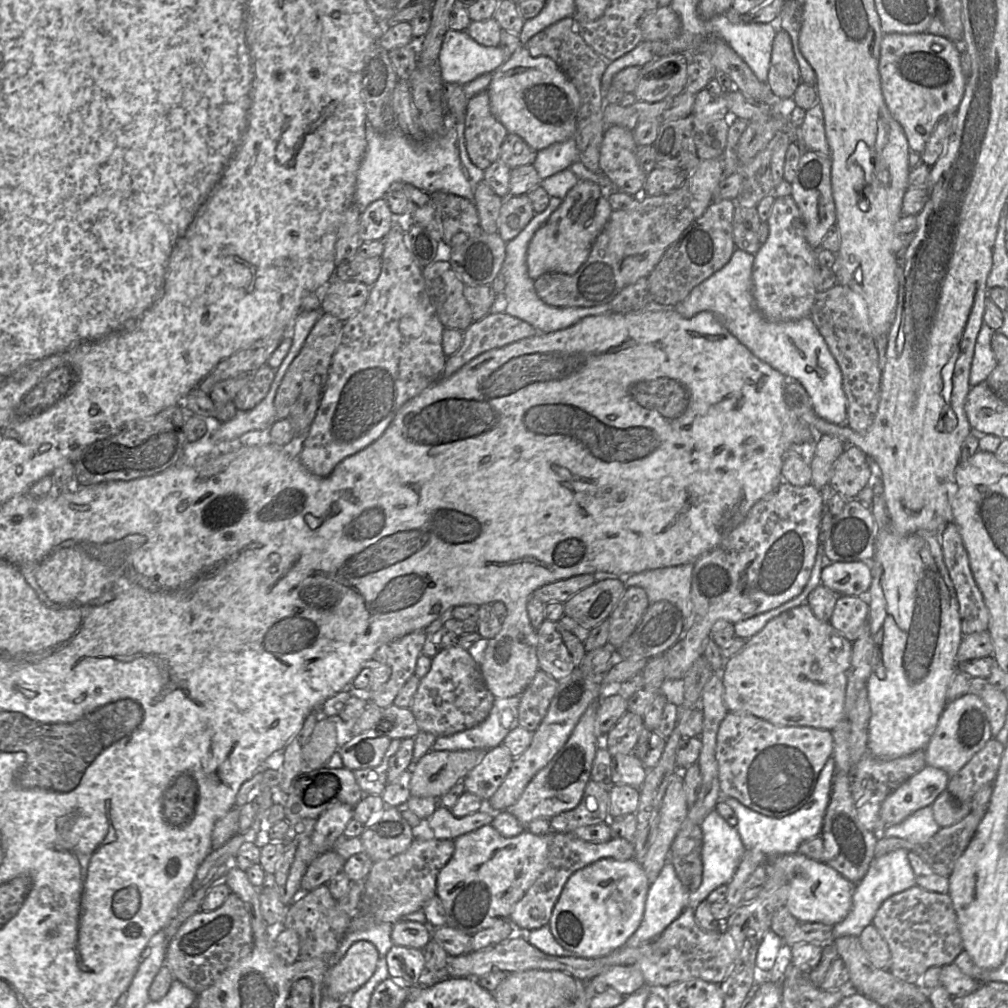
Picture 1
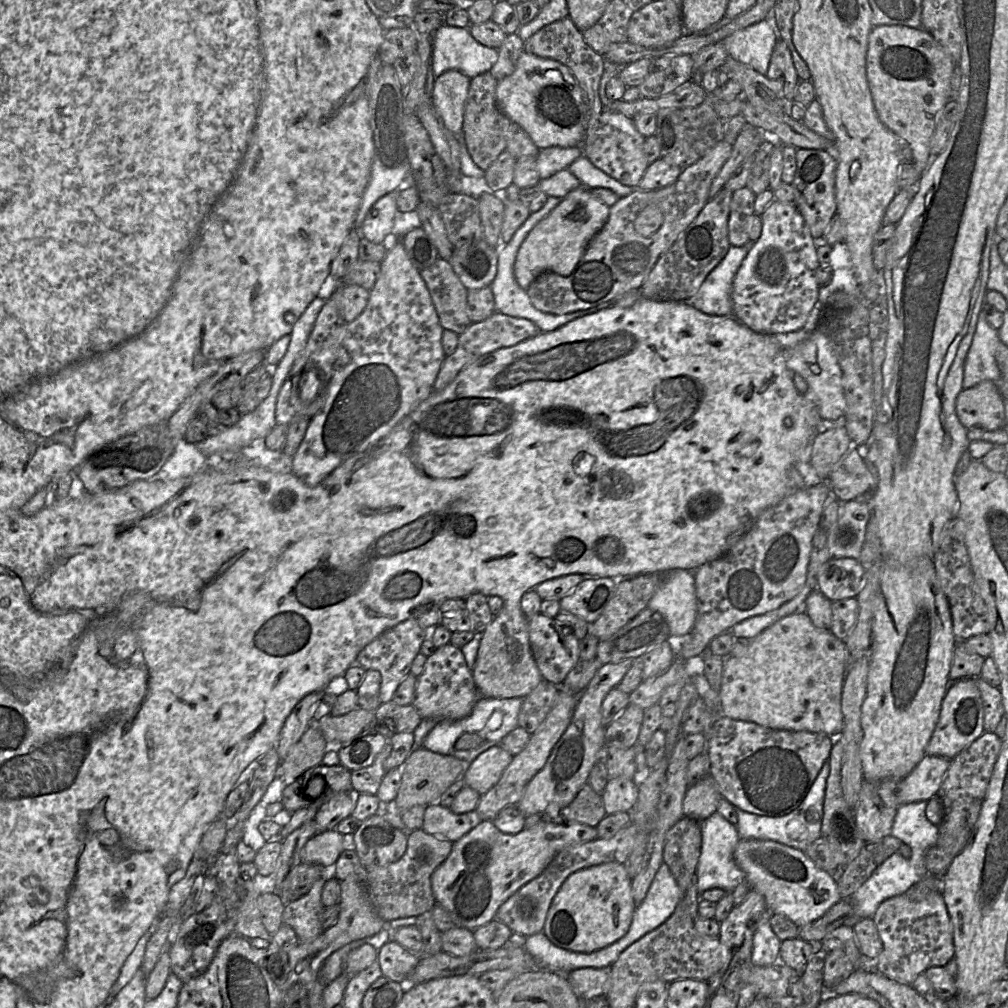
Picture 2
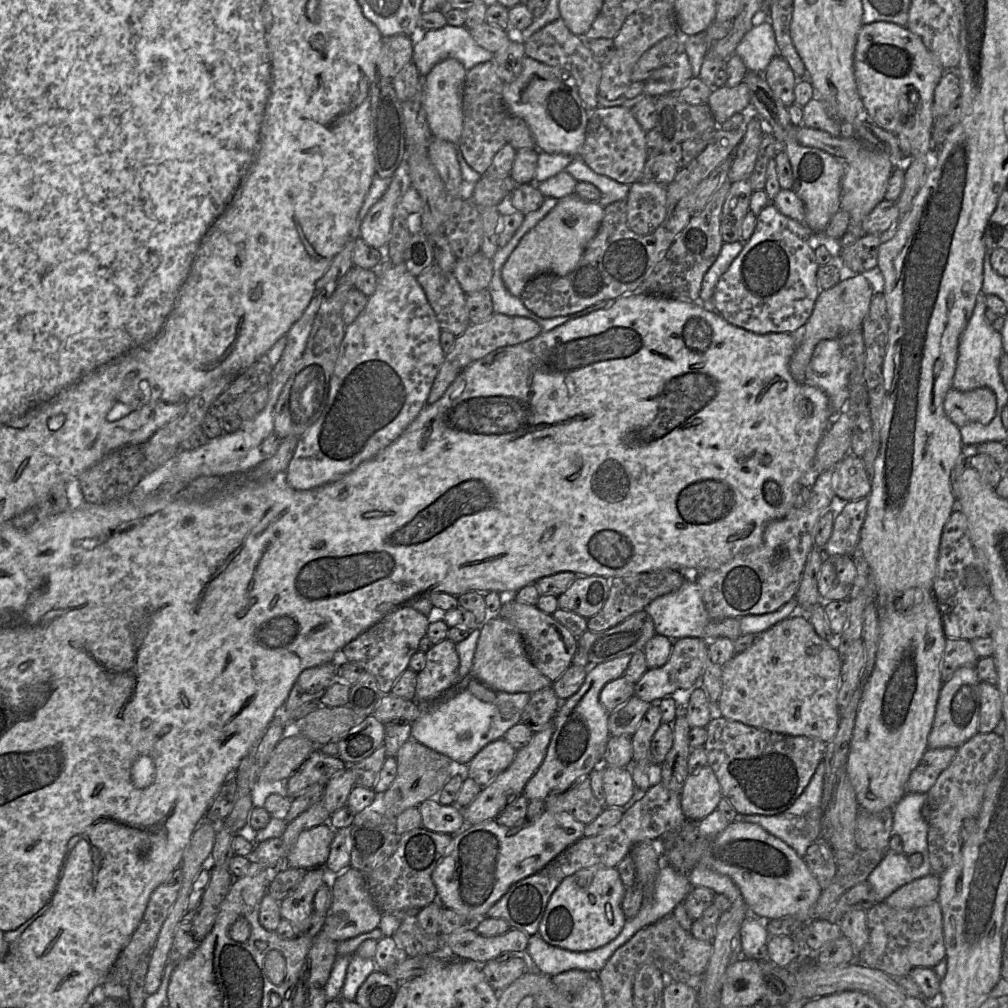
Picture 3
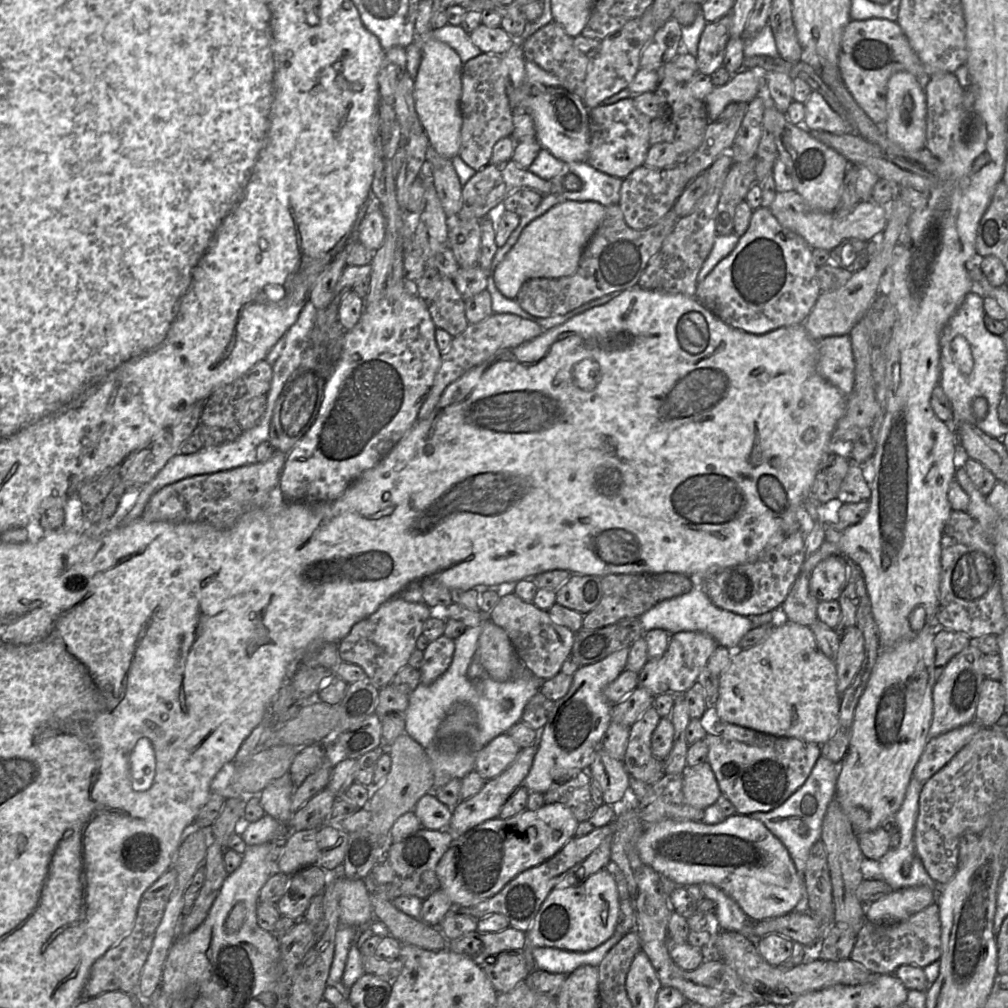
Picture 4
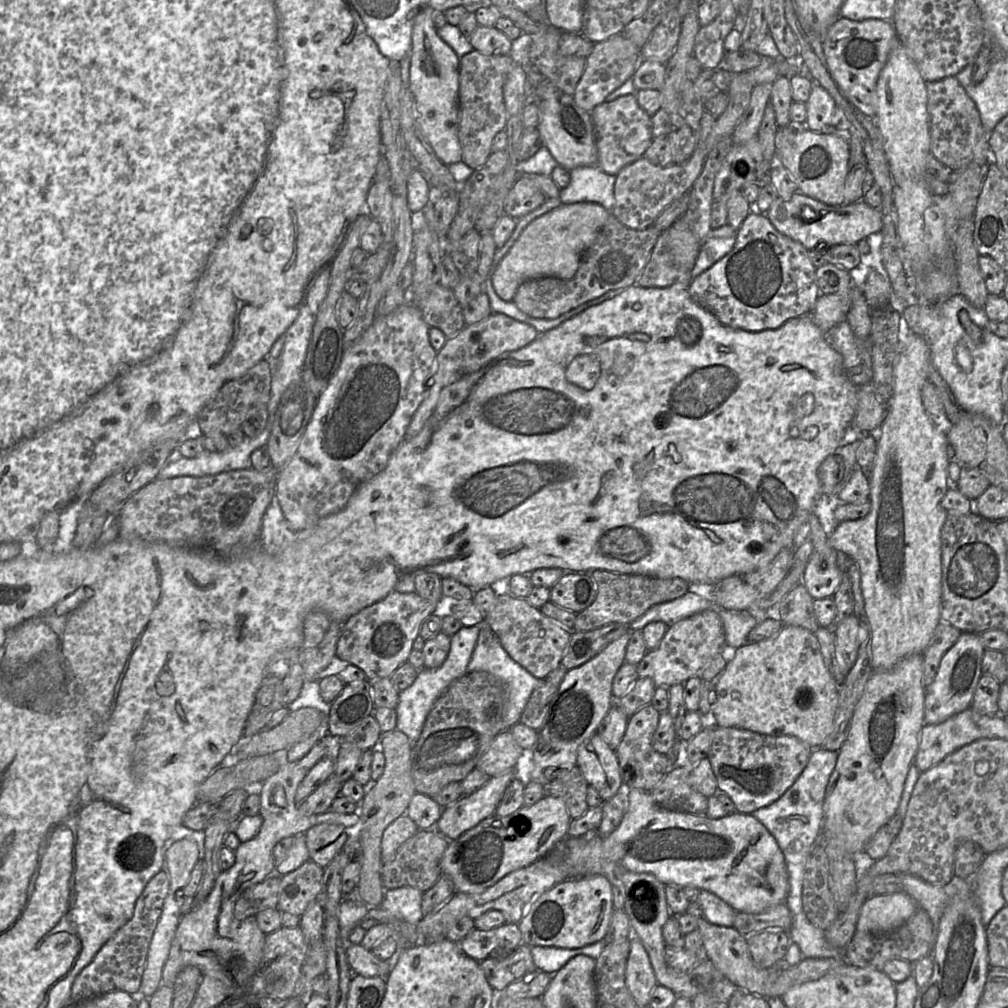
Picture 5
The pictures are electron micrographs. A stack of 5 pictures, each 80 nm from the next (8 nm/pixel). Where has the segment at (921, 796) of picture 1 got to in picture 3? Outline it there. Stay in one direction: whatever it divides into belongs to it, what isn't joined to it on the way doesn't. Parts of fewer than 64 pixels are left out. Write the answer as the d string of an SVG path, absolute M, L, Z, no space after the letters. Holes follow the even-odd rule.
M928 748L907 782L907 793L926 794L939 775L950 765L958 748Z

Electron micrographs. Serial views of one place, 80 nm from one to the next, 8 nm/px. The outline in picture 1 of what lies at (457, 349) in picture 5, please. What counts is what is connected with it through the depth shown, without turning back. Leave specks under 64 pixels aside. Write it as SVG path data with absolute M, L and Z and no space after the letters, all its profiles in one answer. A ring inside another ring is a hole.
M489 313L474 321L464 332L460 349L447 357L441 378L447 378L480 354L521 339L532 337L537 330L524 320L506 313Z

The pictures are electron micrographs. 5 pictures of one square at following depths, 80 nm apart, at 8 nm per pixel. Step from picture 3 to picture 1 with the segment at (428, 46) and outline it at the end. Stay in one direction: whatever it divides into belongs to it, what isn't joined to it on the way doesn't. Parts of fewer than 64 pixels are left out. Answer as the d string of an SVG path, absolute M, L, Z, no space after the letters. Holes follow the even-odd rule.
M448 30L439 54L441 77L446 84L465 85L485 73L495 72L506 57L500 46L490 47L478 44L467 31Z

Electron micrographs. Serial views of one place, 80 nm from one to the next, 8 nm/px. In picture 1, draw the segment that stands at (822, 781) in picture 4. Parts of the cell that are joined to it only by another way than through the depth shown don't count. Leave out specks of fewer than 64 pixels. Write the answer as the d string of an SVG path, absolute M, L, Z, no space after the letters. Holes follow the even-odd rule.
M830 757L818 777L818 781L808 802L796 812L782 818L762 815L747 808L735 798L721 796L720 800L727 803L737 815L738 824L736 829L745 850L759 850L767 856L794 854L798 853L798 849L802 842L821 835L824 815L830 801L832 782L835 773L835 760Z

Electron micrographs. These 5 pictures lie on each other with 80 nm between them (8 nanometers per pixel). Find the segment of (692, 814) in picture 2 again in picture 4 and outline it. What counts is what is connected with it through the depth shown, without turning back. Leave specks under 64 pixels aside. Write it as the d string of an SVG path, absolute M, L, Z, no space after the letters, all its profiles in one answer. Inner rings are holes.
M708 761L686 771L682 791L686 803L701 810L715 804L722 794Z

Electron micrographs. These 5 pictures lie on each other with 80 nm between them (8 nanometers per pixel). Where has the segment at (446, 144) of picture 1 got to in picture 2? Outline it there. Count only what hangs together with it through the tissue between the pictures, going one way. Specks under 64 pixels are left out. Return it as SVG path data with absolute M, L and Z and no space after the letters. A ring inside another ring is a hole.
M374 157L369 180L354 220L354 228L360 230L368 211L381 197L409 187L415 187L415 179L408 161L394 168L387 168Z

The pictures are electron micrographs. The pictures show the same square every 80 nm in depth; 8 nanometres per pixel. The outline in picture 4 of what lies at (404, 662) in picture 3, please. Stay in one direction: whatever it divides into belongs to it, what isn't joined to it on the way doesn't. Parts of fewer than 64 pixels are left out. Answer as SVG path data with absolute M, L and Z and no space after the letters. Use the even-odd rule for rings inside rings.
M397 595L353 625L349 633L338 642L339 658L361 667L378 689L389 685L395 674L407 665L416 649L416 640L422 634L423 625L429 617L430 608L424 602L408 602Z

